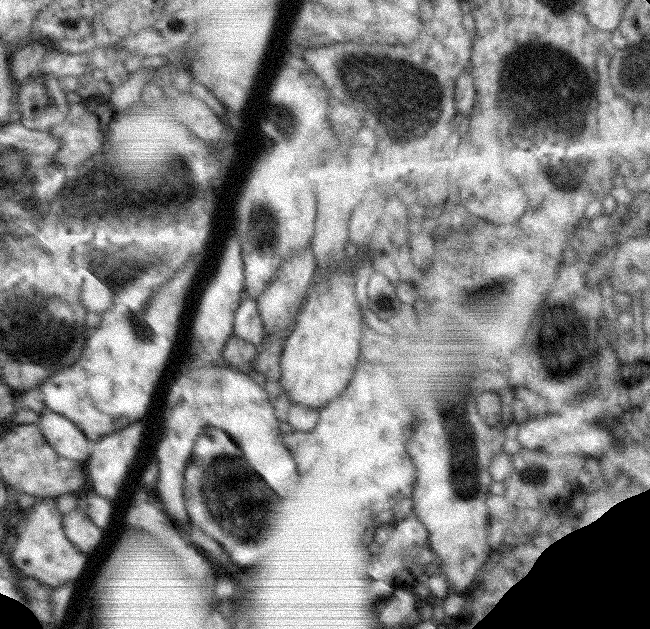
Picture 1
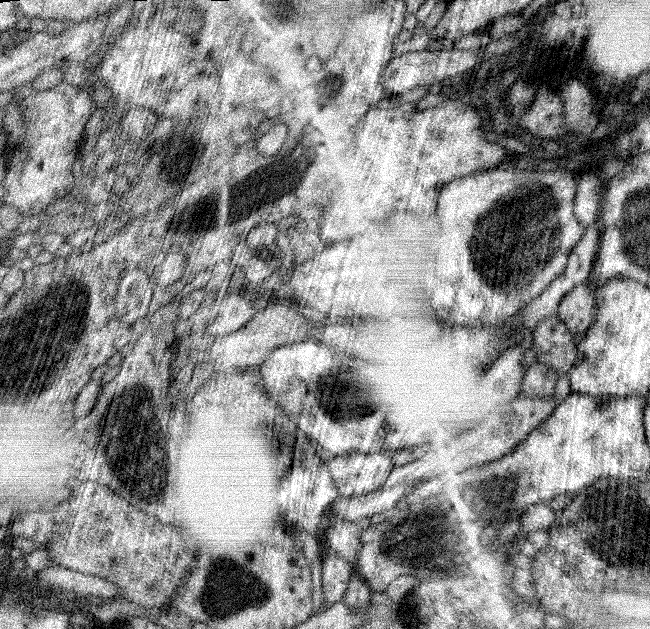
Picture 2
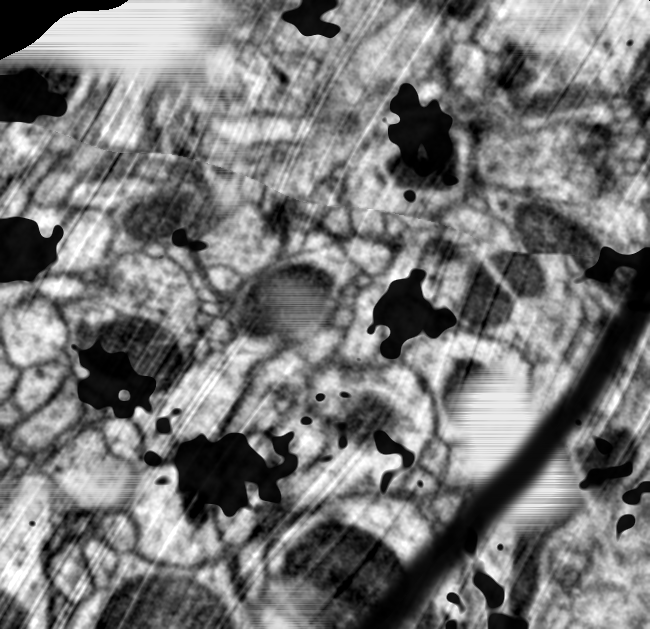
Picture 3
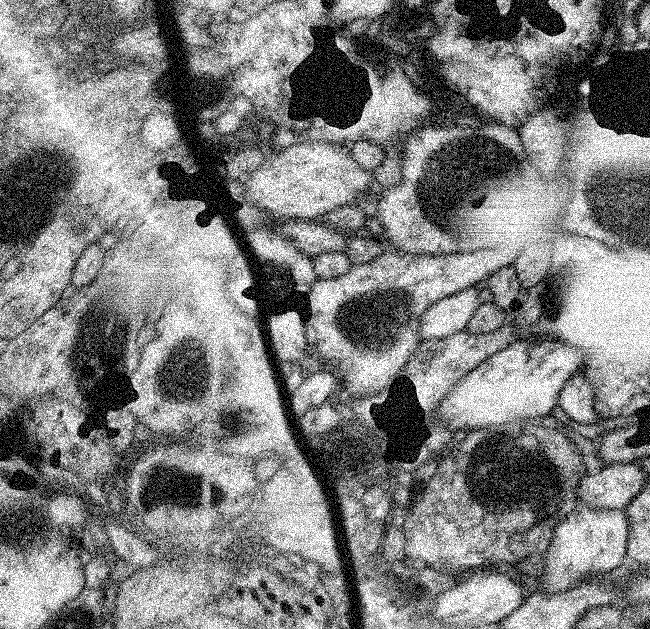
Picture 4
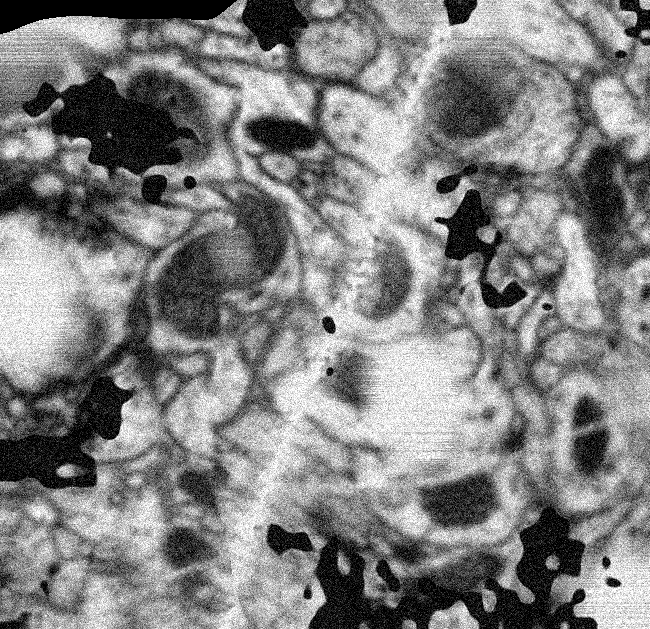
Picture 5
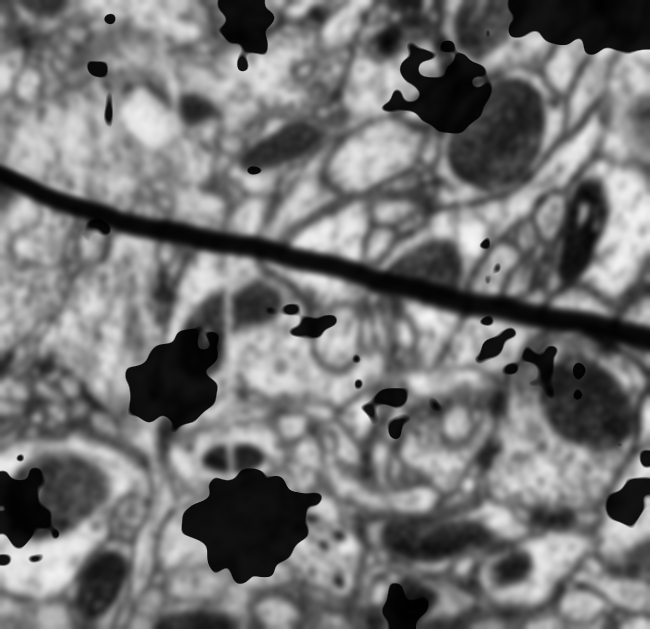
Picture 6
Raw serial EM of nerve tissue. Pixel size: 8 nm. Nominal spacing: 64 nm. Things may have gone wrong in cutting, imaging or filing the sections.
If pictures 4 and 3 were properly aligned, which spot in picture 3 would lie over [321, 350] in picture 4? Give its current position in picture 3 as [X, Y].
[390, 368]

